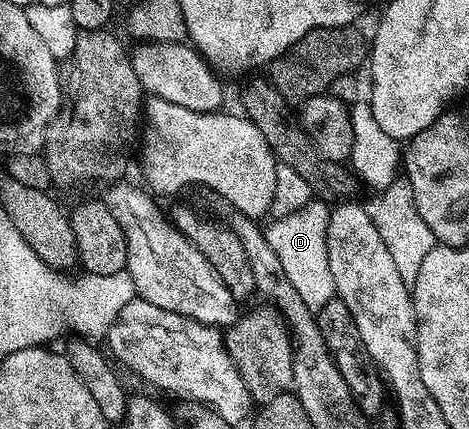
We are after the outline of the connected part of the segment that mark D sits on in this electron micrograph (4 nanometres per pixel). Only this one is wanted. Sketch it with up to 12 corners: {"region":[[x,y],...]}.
{"region":[[311,198],[271,219],[268,246],[303,309],[335,299],[330,208]]}

